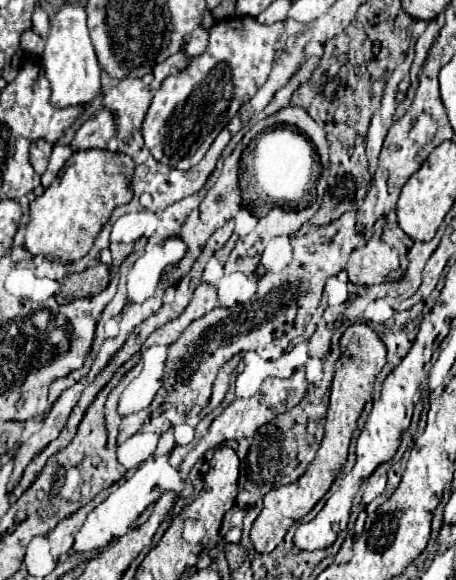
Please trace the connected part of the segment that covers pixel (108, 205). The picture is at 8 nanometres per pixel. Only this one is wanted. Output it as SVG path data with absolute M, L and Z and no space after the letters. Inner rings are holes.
M104 149L72 153L44 195L30 203L30 223L24 233L24 249L32 257L44 255L60 263L80 261L92 249L112 211L132 199L132 163L132 157L124 153L108 153ZM110 159L120 163L120 171L114 175L104 171L104 163Z

